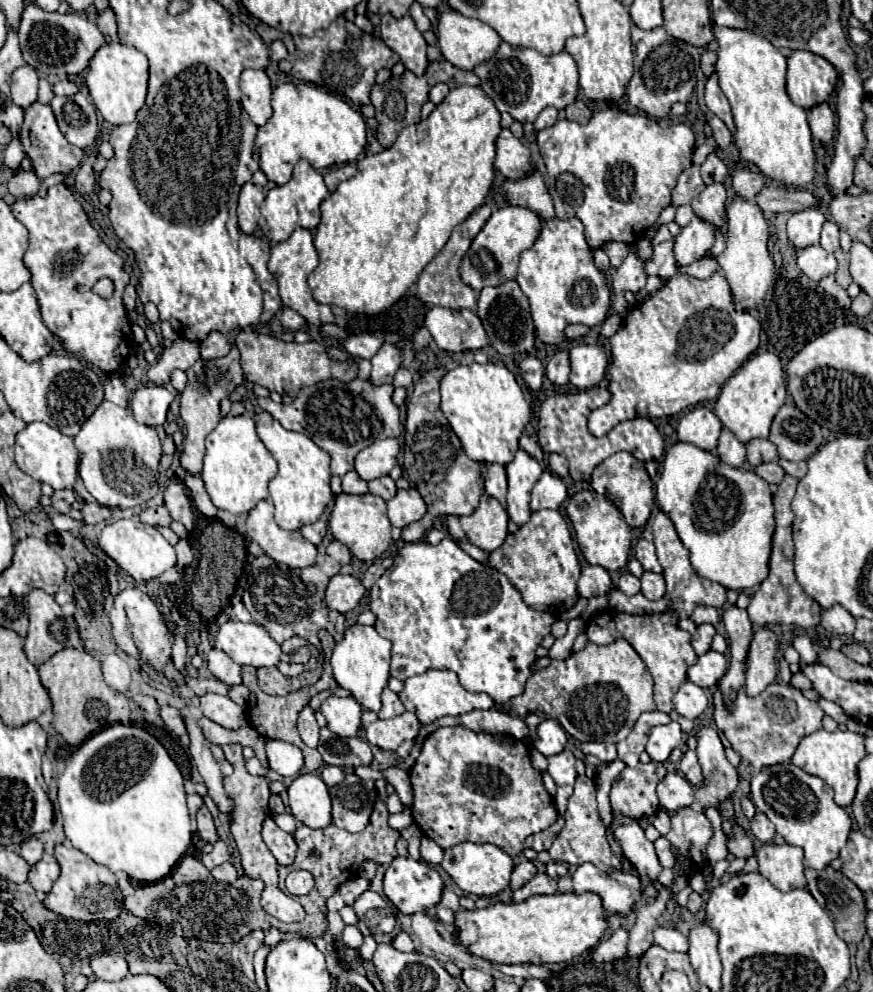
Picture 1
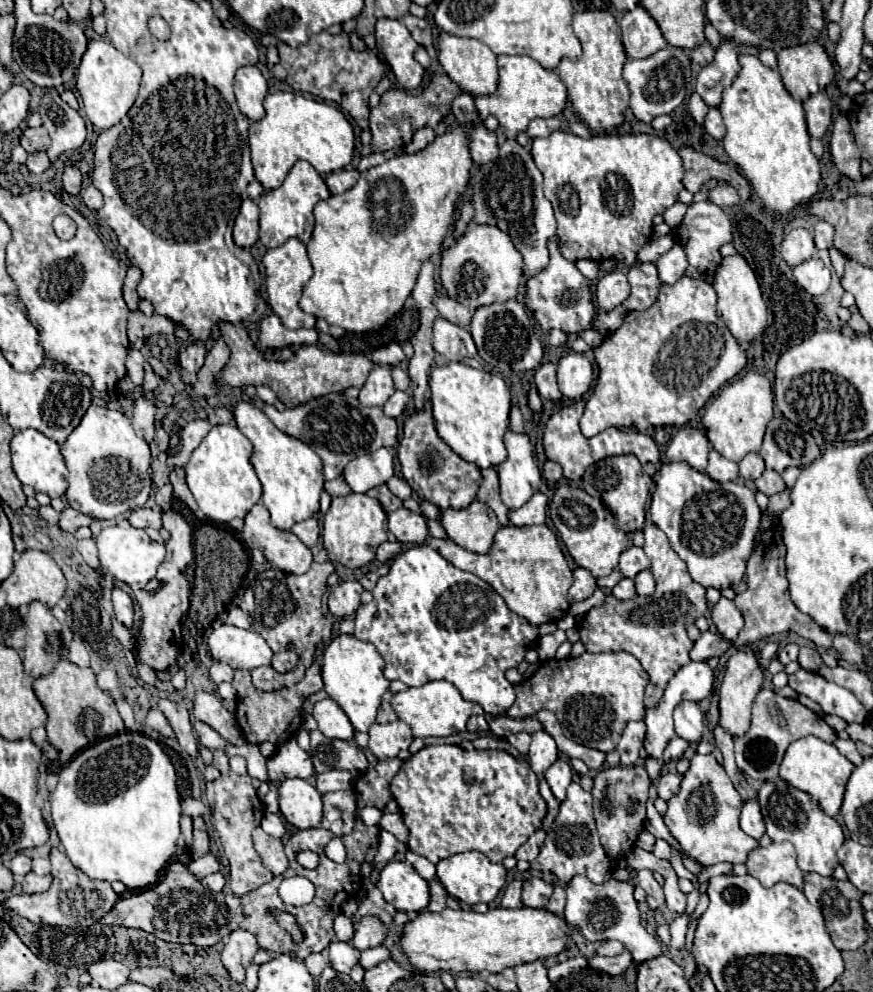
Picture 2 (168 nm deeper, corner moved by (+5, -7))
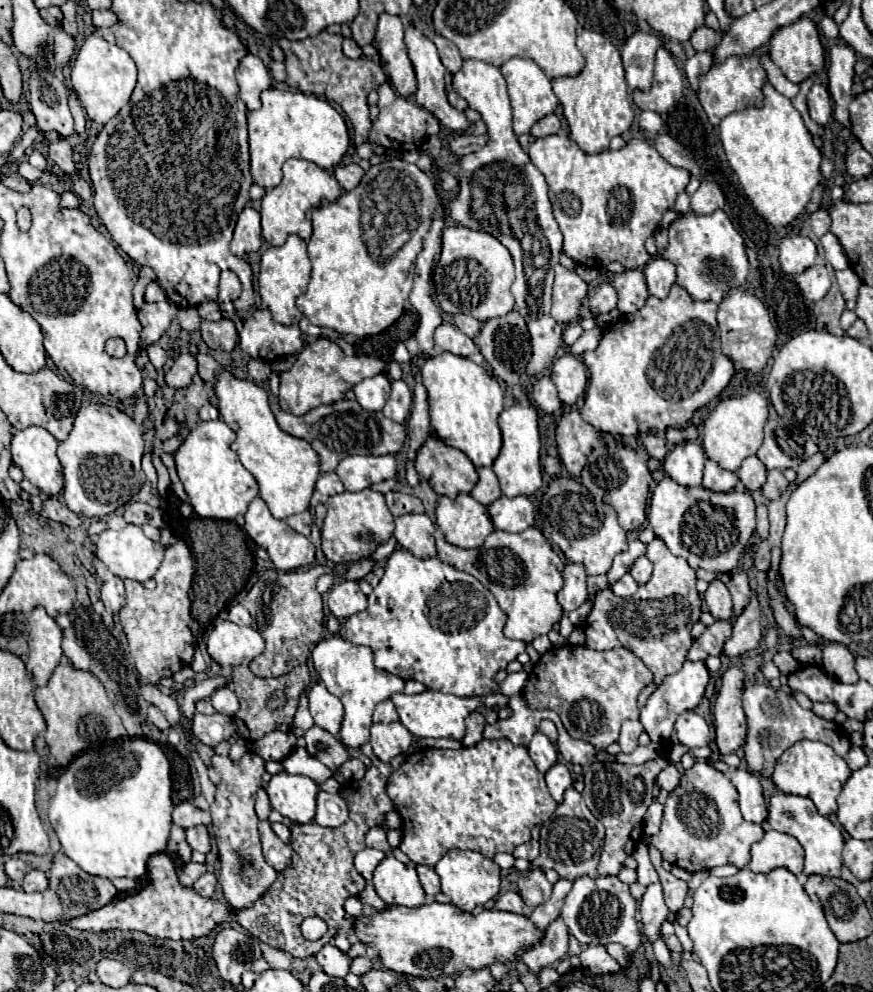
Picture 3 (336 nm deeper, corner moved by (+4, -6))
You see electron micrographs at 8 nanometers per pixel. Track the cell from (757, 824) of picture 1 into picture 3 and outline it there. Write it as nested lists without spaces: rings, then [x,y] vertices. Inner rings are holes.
[[[732,770],[730,780],[740,794],[738,802],[740,802],[744,820],[752,822],[752,824],[762,824],[768,816],[768,810],[766,810],[766,802],[764,802],[762,786],[760,786],[758,778],[754,774],[750,774],[748,770]]]

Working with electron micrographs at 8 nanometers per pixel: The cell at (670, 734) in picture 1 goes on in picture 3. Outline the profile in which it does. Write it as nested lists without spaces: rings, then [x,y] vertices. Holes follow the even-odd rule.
[[[688,660],[682,664],[682,668],[676,674],[664,678],[664,682],[656,688],[656,692],[648,698],[646,706],[640,710],[640,722],[652,742],[666,744],[670,740],[676,716],[680,712],[684,712],[688,708],[696,708],[700,704],[704,690],[708,686],[708,680],[710,680],[710,676],[708,676],[706,664],[704,662],[688,662]]]

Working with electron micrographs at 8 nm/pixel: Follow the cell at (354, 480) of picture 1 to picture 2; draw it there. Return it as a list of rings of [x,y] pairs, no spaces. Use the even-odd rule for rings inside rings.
[[[339,477],[339,479],[333,479],[333,481],[325,481],[325,491],[331,495],[331,497],[339,497],[339,495],[349,495],[351,489],[347,487],[345,479]]]

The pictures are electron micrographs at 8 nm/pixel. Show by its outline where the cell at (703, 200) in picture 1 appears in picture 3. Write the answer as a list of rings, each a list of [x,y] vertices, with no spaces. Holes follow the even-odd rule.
[[[716,210],[708,216],[696,212],[682,214],[670,224],[668,234],[670,238],[664,258],[676,264],[676,282],[686,288],[694,300],[720,302],[728,288],[746,284],[748,258],[744,254],[744,240],[734,230],[724,210]]]

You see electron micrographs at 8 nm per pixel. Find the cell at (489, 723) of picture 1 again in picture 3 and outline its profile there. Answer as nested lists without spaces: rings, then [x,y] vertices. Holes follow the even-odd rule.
[[[478,710],[472,712],[472,714],[466,718],[466,736],[464,736],[462,744],[464,744],[464,746],[474,746],[470,740],[480,740],[480,738],[482,738],[480,732],[484,732],[484,726],[486,726],[486,720],[484,720],[482,712],[478,712]]]

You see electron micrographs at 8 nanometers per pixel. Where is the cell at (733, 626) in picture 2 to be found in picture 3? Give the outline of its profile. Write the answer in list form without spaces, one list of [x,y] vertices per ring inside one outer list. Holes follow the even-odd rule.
[[[714,580],[714,582],[710,584],[710,588],[706,590],[706,594],[704,594],[704,600],[706,600],[706,604],[708,604],[710,614],[712,614],[716,620],[726,620],[726,622],[730,622],[730,618],[732,618],[732,598],[730,598],[730,592],[728,592],[728,588],[724,586],[724,582]]]

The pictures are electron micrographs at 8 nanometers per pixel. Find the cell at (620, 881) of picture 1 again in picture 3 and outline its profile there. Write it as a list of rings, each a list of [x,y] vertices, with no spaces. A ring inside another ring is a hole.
[[[582,876],[574,880],[574,886],[568,892],[560,912],[570,934],[580,944],[618,942],[628,950],[628,954],[636,952],[642,944],[642,932],[638,928],[634,914],[636,914],[636,900],[630,896],[628,886],[620,882],[616,876],[604,876],[604,878]]]

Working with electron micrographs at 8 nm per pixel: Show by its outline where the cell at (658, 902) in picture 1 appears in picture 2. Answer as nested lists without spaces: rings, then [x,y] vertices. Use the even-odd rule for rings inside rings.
[[[629,951],[621,953],[619,957],[603,957],[603,955],[597,955],[597,953],[595,953],[595,955],[589,959],[589,965],[591,965],[595,971],[603,973],[603,975],[621,975],[631,963],[633,963],[633,959],[631,959],[631,953],[629,953]]]

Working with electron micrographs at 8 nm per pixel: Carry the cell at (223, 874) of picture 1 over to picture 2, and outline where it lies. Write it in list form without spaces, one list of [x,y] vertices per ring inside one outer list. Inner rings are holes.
[[[213,873],[213,875],[207,875],[207,877],[201,881],[201,885],[203,885],[205,889],[217,893],[217,891],[221,891],[221,889],[225,887],[225,879],[223,879],[221,873]]]

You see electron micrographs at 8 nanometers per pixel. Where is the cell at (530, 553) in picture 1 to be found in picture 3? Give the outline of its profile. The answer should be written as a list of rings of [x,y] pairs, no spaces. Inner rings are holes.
[[[528,528],[518,534],[494,530],[476,550],[452,546],[444,540],[444,534],[440,530],[434,532],[434,538],[438,558],[442,562],[448,562],[462,572],[472,574],[496,596],[500,608],[508,616],[504,628],[504,634],[508,638],[532,642],[536,636],[548,634],[552,626],[562,618],[564,610],[558,602],[558,592],[564,586],[564,562],[538,528]]]

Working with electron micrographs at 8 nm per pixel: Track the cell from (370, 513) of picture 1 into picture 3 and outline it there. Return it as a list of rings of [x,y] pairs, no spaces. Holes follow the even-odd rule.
[[[370,488],[360,492],[334,494],[326,500],[326,508],[328,512],[322,526],[322,552],[336,564],[370,558],[376,548],[384,544],[394,532],[394,518],[384,502],[384,496]]]

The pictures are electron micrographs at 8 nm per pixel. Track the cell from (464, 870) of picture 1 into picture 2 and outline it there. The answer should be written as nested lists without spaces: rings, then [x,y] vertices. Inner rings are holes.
[[[477,851],[457,853],[437,863],[437,879],[443,883],[449,895],[453,895],[455,899],[467,905],[491,903],[501,891],[501,887],[505,885],[505,877],[507,877],[507,871],[501,863],[491,863],[483,853],[477,853]]]

